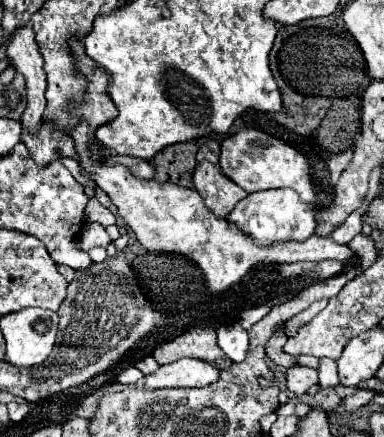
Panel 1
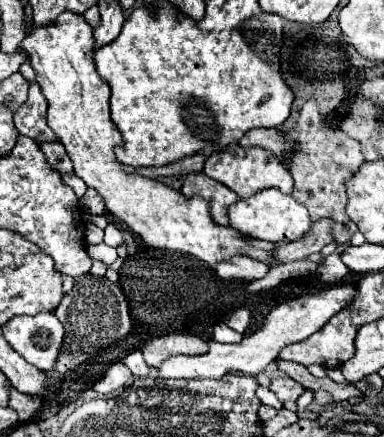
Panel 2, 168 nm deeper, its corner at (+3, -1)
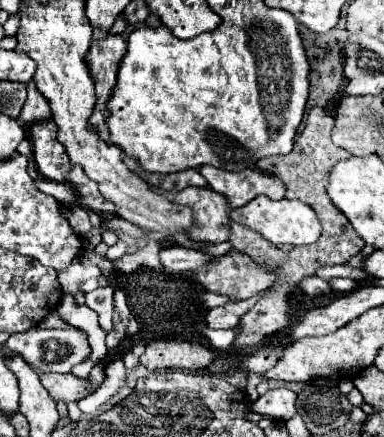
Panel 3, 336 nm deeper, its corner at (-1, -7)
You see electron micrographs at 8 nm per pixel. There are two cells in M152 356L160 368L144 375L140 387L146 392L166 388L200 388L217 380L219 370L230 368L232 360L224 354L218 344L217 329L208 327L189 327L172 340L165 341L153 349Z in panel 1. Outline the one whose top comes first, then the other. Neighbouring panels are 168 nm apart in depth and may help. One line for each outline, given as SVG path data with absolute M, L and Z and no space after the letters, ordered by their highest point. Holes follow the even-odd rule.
M210 326L189 327L172 340L157 345L151 355L160 365L183 358L201 360L218 370L227 370L233 364L218 344L217 329Z
M183 358L161 365L156 372L144 375L140 387L146 392L166 388L200 388L217 380L219 370L201 360Z

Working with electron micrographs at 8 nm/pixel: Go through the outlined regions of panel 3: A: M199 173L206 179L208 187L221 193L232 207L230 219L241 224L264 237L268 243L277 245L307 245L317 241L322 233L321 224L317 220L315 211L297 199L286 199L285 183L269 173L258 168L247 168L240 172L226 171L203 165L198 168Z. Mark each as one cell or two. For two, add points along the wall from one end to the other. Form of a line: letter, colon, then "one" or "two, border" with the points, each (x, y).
A: two, border (284, 198), (273, 199), (261, 194), (255, 196), (242, 206), (232, 209)

